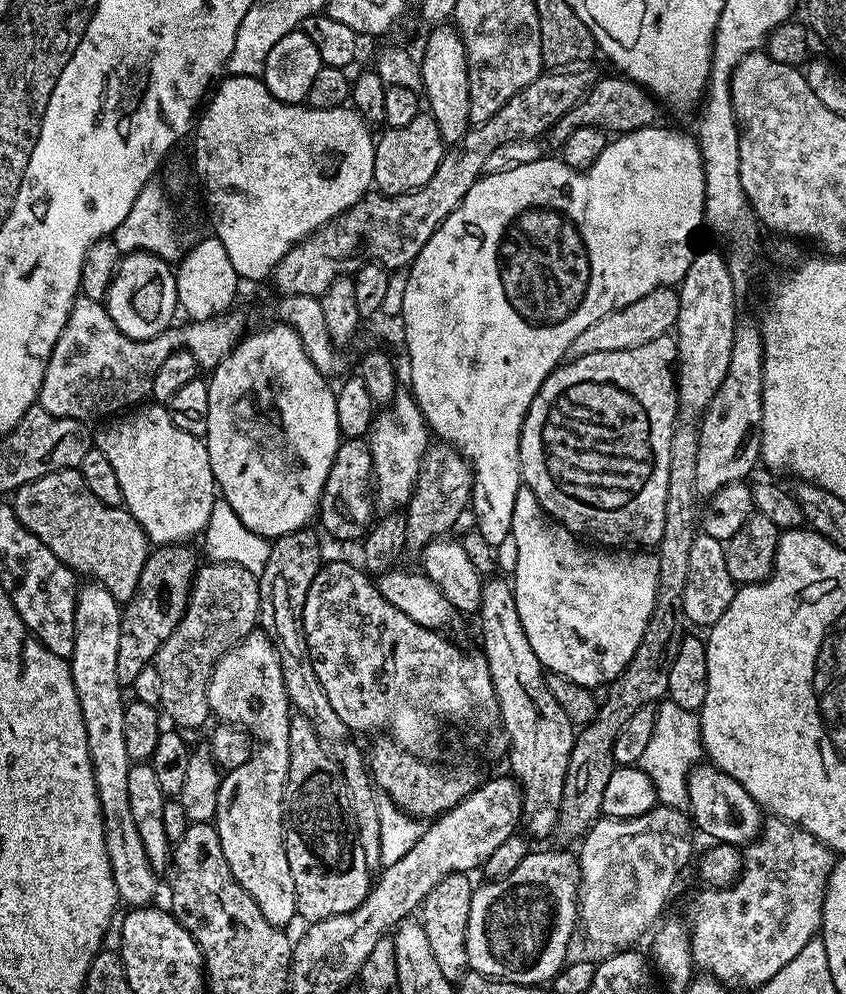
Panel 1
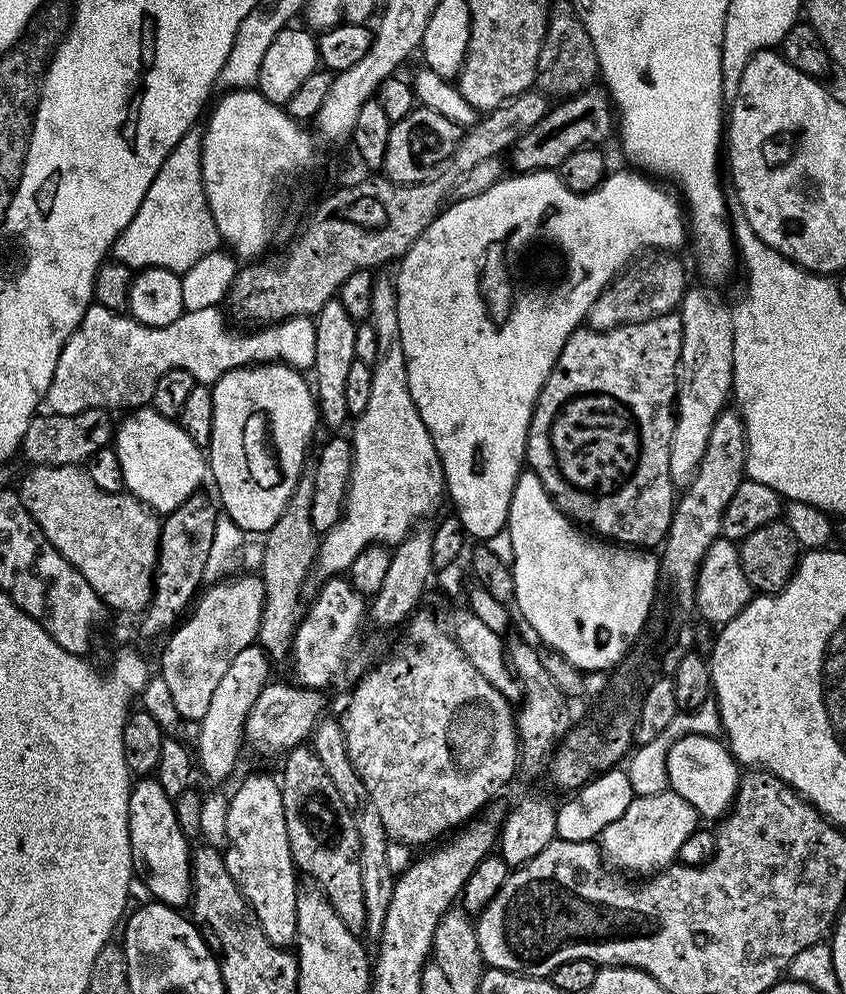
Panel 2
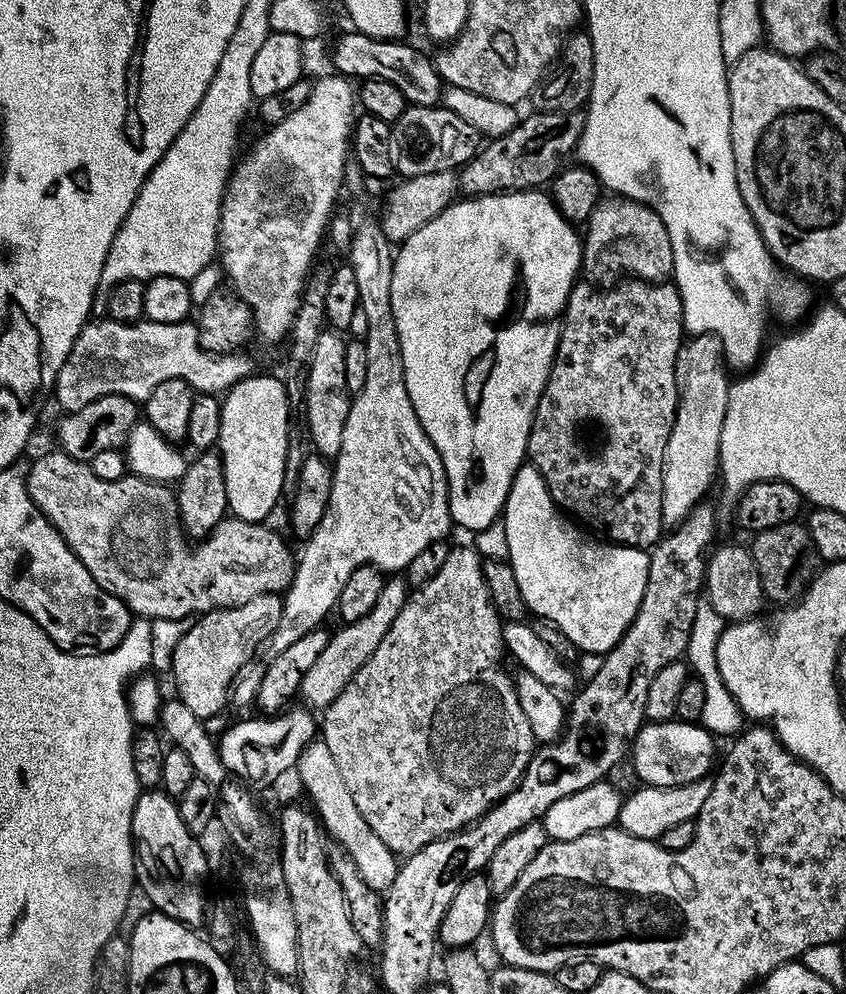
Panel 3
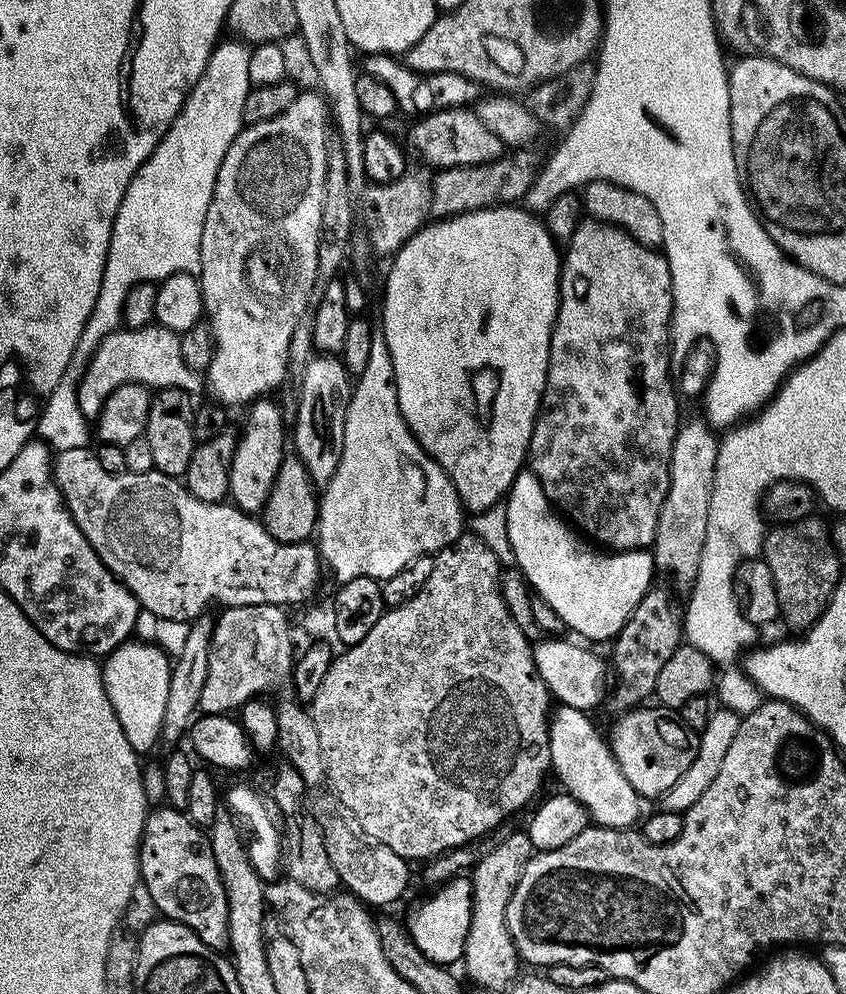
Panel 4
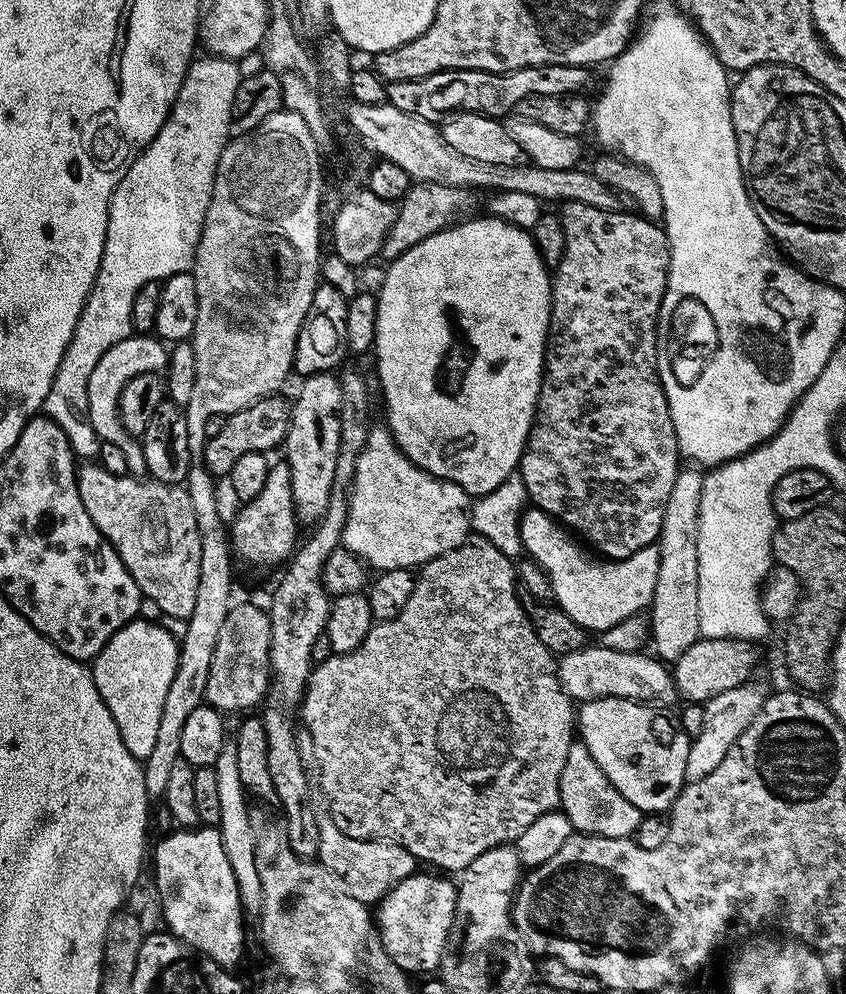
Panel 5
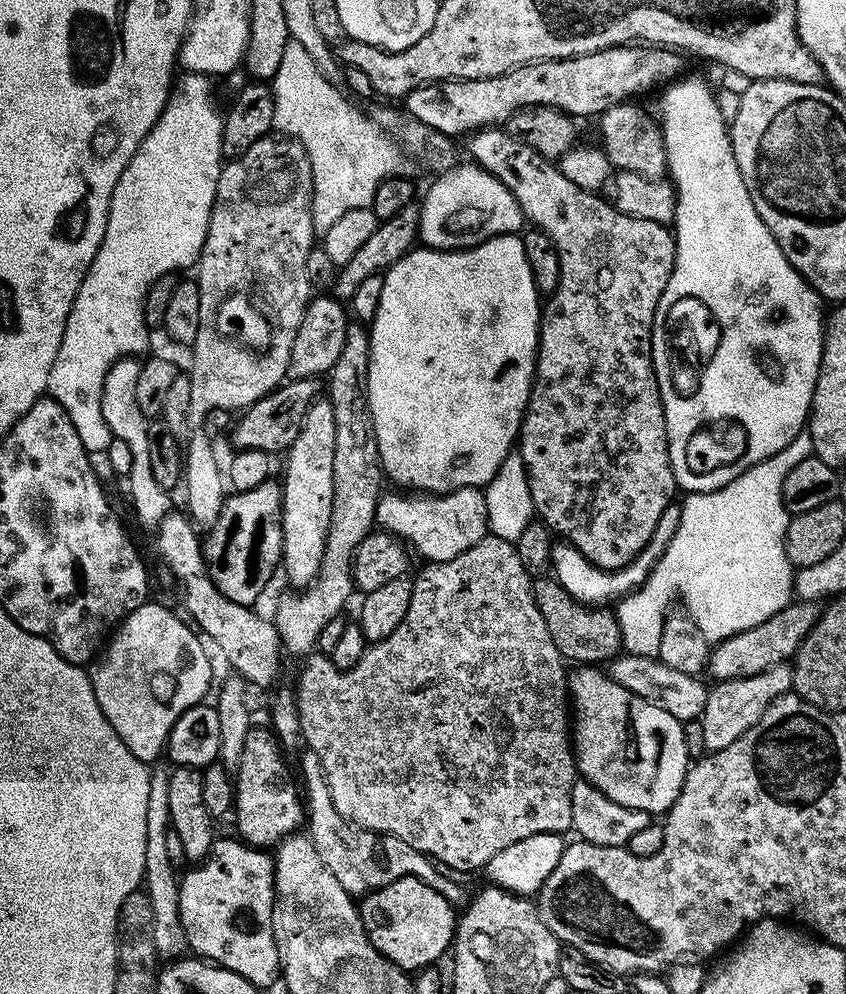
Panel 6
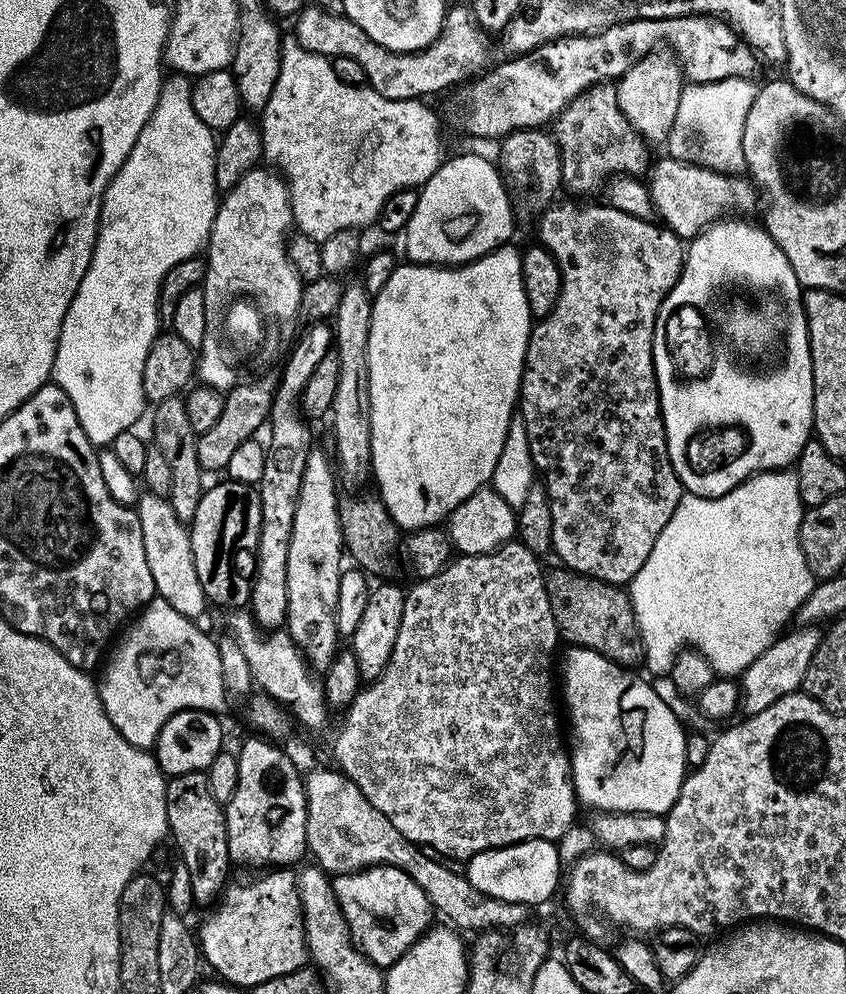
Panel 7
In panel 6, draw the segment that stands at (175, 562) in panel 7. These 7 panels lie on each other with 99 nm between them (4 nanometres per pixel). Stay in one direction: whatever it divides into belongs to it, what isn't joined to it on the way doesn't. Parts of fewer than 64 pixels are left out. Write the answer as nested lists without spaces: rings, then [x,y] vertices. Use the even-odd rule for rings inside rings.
[[[125,358],[114,362],[104,379],[102,386],[102,418],[115,439],[130,446],[130,474],[126,478],[128,496],[132,499],[132,508],[136,516],[149,530],[155,529],[164,521],[164,517],[173,511],[174,504],[169,489],[158,486],[150,467],[150,434],[148,433],[149,417],[142,414],[138,406],[138,374],[141,361],[136,358]]]

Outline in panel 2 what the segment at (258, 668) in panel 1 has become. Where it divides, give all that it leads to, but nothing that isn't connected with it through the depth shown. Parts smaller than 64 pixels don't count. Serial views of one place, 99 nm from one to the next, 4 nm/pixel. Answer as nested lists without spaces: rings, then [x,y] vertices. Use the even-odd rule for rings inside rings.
[[[248,776],[236,788],[236,793],[231,793],[228,801],[229,812],[226,814],[226,834],[228,835],[228,843],[223,849],[224,861],[226,862],[226,870],[230,870],[230,878],[234,878],[234,882],[238,886],[238,890],[246,898],[248,905],[254,910],[254,914],[258,918],[258,922],[262,926],[262,934],[266,934],[266,938],[270,938],[270,942],[274,942],[279,948],[288,948],[295,945],[296,931],[298,930],[298,898],[296,897],[296,889],[298,887],[298,867],[292,860],[292,851],[290,850],[290,842],[286,834],[286,814],[282,806],[282,794],[280,793],[280,780],[272,776]]]

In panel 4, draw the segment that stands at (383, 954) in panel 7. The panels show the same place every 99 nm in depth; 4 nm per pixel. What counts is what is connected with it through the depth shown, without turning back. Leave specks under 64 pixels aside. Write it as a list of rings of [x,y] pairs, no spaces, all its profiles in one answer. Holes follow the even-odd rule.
[[[467,875],[453,876],[447,884],[437,887],[429,900],[424,900],[406,919],[408,937],[435,964],[456,966],[464,959],[464,943],[472,917],[472,881]]]

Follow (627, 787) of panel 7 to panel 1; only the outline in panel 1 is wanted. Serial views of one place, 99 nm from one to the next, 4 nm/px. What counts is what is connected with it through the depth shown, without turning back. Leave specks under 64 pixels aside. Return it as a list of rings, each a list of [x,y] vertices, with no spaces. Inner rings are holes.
[[[700,762],[687,773],[690,819],[717,844],[747,846],[760,835],[762,809],[756,799],[748,793],[730,774],[726,774],[711,762]]]

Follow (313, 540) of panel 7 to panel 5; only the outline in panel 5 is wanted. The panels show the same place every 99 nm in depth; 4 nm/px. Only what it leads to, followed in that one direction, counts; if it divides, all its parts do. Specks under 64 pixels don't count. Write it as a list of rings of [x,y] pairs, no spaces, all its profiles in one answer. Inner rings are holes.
[[[327,371],[303,377],[299,383],[300,393],[296,400],[291,401],[292,425],[288,427],[282,452],[288,455],[285,457],[290,466],[290,486],[294,494],[297,521],[301,525],[312,526],[324,517],[334,486],[334,470],[338,466],[340,449],[342,390],[339,379]]]

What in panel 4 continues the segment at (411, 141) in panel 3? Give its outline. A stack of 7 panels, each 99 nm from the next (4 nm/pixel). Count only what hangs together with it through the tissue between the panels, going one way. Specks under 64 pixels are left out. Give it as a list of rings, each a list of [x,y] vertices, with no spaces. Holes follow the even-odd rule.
[[[471,107],[447,108],[419,117],[412,128],[412,148],[432,167],[432,170],[454,166],[474,166],[497,160],[504,155],[506,145],[482,123]]]

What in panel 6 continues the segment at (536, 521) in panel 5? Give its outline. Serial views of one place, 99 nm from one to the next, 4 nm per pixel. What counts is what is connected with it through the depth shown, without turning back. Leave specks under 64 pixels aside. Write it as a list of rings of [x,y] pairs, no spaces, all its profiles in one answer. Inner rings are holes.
[[[674,502],[670,506],[666,506],[666,510],[662,514],[662,518],[658,522],[658,526],[654,530],[654,534],[647,546],[634,558],[634,562],[630,562],[625,568],[619,568],[613,572],[607,572],[598,566],[594,566],[589,560],[582,558],[582,554],[578,554],[578,550],[574,550],[574,546],[563,542],[557,543],[552,549],[552,572],[554,573],[554,579],[574,599],[580,600],[583,604],[604,606],[609,603],[607,600],[612,600],[611,602],[619,601],[627,596],[629,592],[636,591],[643,584],[644,579],[650,575],[652,567],[663,558],[666,546],[674,538],[681,518],[682,510],[679,503]]]

